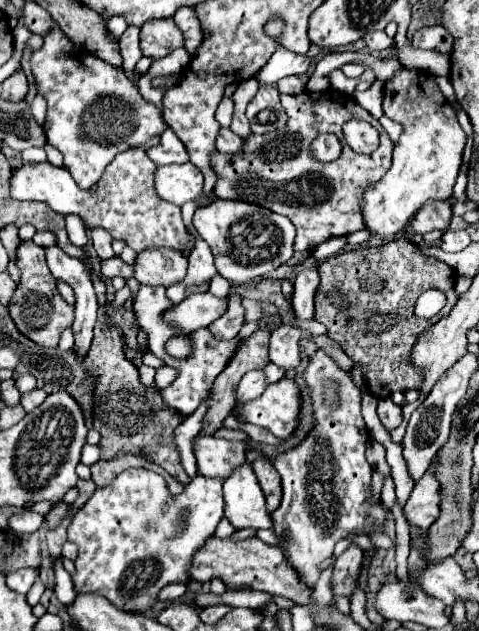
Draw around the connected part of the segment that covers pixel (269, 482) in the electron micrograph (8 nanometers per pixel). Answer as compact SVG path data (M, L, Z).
M260 457L252 463L252 469L258 477L258 483L266 495L266 509L272 513L278 505L280 505L280 497L282 497L282 489L280 489L280 475L278 471L274 471L272 463L266 457Z

